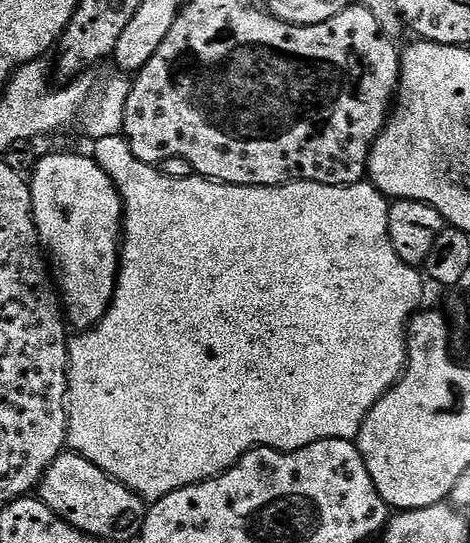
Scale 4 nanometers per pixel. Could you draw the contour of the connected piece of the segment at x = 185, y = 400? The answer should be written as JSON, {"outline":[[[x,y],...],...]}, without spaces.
{"outline":[[[122,135],[117,137],[100,137],[94,142],[93,156],[95,162],[109,175],[115,185],[119,197],[123,200],[123,231],[121,234],[121,264],[119,266],[119,279],[115,283],[115,300],[111,302],[109,311],[95,328],[80,332],[72,336],[69,341],[69,367],[67,368],[67,383],[69,386],[69,412],[67,414],[67,444],[76,453],[80,453],[89,463],[101,467],[113,479],[117,479],[125,487],[129,487],[138,497],[148,503],[160,501],[165,495],[177,491],[181,487],[196,485],[208,481],[211,477],[220,477],[226,469],[233,468],[250,449],[280,449],[282,453],[292,453],[301,447],[309,447],[325,439],[341,439],[350,441],[358,438],[361,423],[365,423],[365,415],[377,404],[390,389],[399,382],[403,370],[407,368],[407,326],[412,317],[424,304],[423,281],[425,277],[416,266],[405,263],[397,251],[393,251],[393,243],[389,239],[389,211],[391,210],[388,198],[383,196],[380,189],[366,180],[355,185],[322,185],[308,181],[291,181],[288,185],[274,185],[273,187],[257,187],[256,185],[226,185],[220,181],[209,181],[206,177],[198,175],[185,179],[173,179],[163,173],[162,168],[147,165],[129,151],[129,143]]]}

